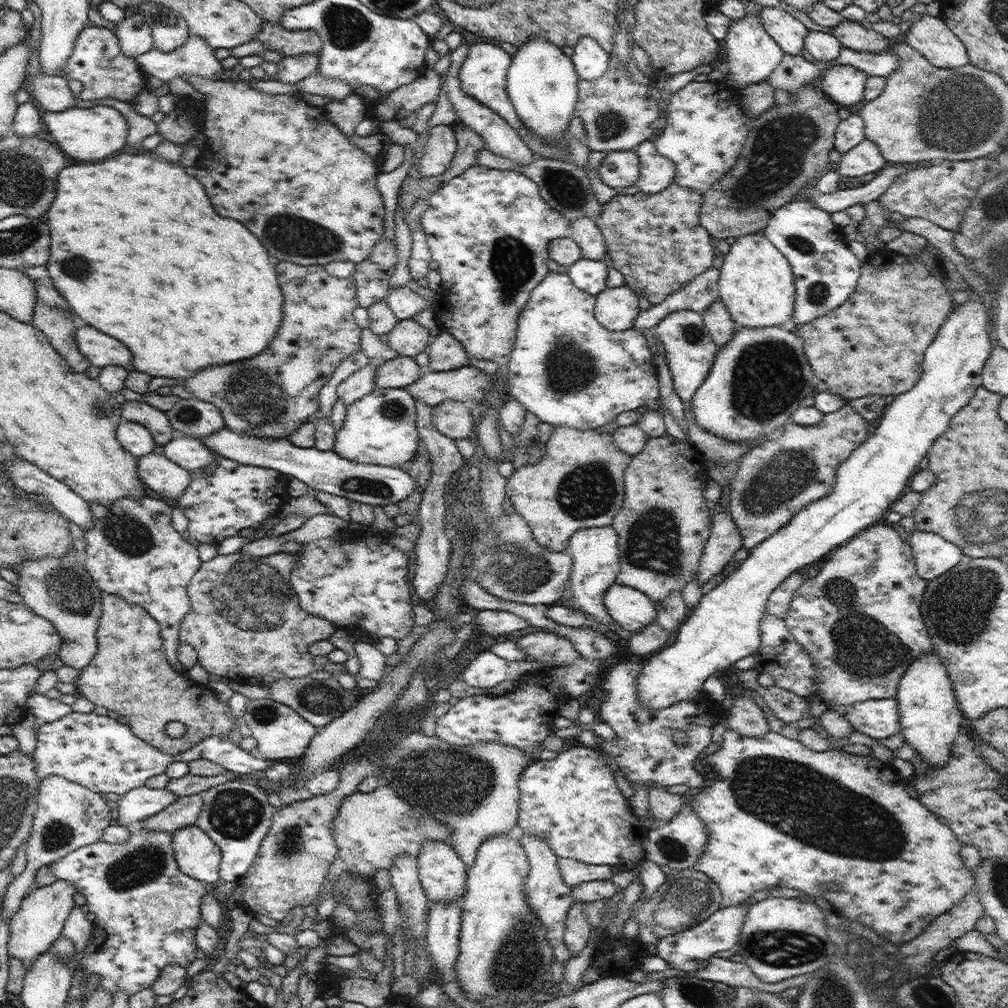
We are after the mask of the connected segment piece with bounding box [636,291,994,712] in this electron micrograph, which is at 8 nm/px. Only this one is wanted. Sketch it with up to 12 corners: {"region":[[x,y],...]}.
{"region":[[980,294],[801,508],[643,658],[638,702],[696,700],[761,646],[770,593],[889,514],[983,383]]}

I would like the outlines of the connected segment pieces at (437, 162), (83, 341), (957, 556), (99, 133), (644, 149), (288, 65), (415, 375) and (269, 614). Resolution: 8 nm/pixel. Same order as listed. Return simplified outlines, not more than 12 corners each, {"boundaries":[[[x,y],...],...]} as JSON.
{"boundaries":[[[452,124],[433,126],[421,150],[420,175],[448,172],[456,151]],[[79,322],[75,339],[94,366],[124,367],[133,354],[116,338]],[[910,532],[920,578],[949,572],[962,549],[934,532]],[[108,105],[40,108],[72,158],[102,160],[127,144],[128,123]],[[652,139],[634,149],[639,158],[638,188],[663,192],[676,165],[660,155]],[[306,52],[277,62],[275,78],[298,84],[317,70],[319,54]],[[398,355],[376,369],[380,388],[406,388],[422,375],[414,357]],[[294,553],[201,563],[179,640],[263,687],[317,671],[336,626],[302,610]]]}

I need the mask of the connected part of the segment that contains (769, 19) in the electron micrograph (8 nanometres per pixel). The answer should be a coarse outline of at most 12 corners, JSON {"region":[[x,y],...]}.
{"region":[[763,6],[765,31],[785,54],[800,55],[810,31],[780,6]]}

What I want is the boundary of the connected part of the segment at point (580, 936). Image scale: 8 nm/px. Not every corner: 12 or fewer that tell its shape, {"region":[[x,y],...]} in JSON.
{"region":[[581,900],[566,915],[563,939],[574,957],[592,931]]}

